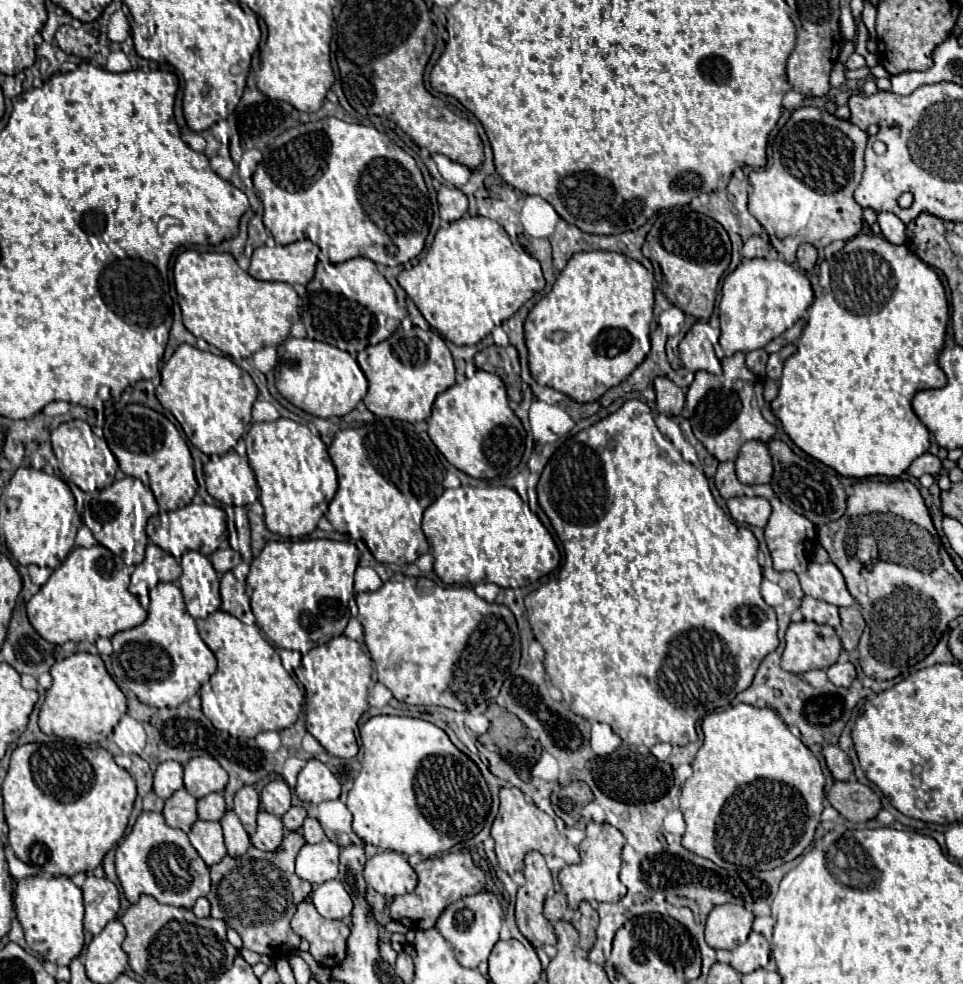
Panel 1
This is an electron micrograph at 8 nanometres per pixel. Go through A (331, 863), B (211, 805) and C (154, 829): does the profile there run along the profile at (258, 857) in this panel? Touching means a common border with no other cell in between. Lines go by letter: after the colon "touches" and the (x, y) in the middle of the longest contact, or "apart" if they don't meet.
A: touches (295, 871)
B: apart
C: touches (210, 882)

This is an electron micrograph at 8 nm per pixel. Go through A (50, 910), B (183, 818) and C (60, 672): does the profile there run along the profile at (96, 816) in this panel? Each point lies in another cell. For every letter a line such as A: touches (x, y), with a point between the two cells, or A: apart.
A: touches (53, 875)
B: apart
C: touches (79, 741)

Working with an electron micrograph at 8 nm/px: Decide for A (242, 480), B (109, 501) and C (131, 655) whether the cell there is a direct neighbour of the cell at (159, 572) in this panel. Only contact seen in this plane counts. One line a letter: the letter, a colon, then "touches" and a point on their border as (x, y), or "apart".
A: apart
B: touches (143, 557)
C: touches (154, 586)

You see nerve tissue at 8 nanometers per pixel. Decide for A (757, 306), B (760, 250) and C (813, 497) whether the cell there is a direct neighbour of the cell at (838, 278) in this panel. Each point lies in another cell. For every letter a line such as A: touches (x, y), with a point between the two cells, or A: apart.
A: touches (811, 303)
B: apart
C: touches (830, 467)

